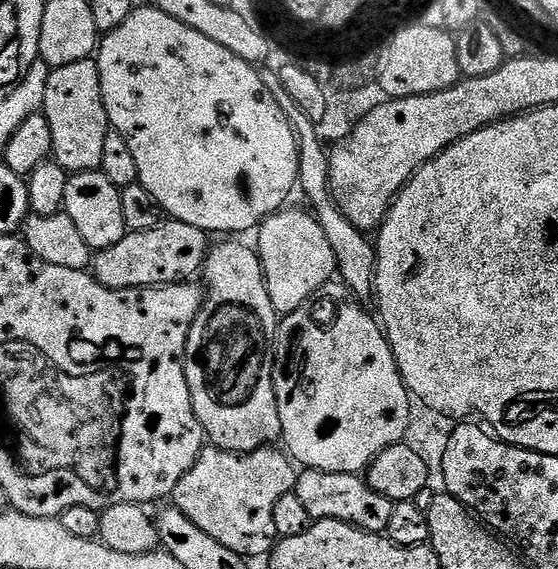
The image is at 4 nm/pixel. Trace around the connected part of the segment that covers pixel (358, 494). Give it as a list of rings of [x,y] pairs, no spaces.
[[[304,470],[296,479],[294,493],[298,500],[302,500],[306,512],[310,512],[314,520],[322,518],[342,520],[352,526],[369,530],[371,534],[384,534],[390,524],[393,503],[386,496],[382,496],[382,492],[370,488],[370,484],[360,474]]]

